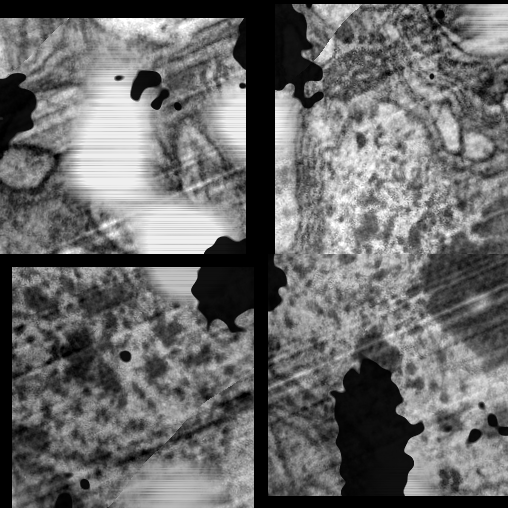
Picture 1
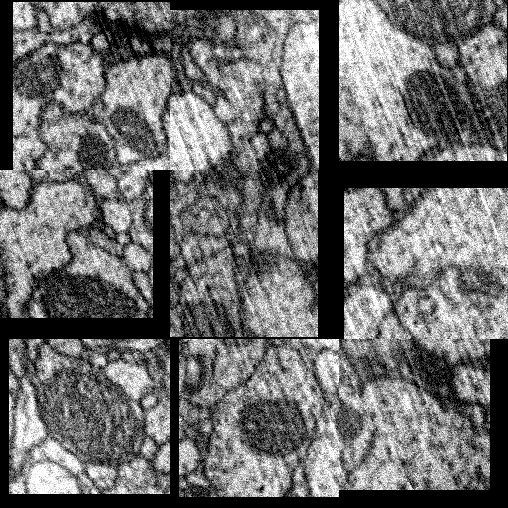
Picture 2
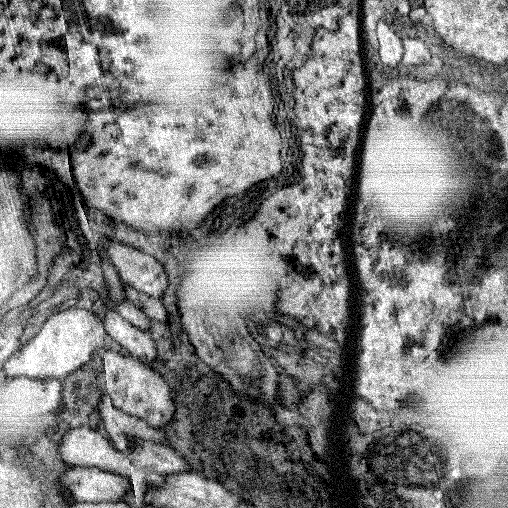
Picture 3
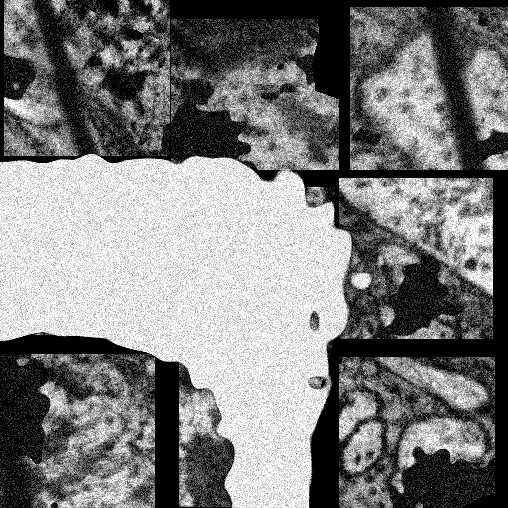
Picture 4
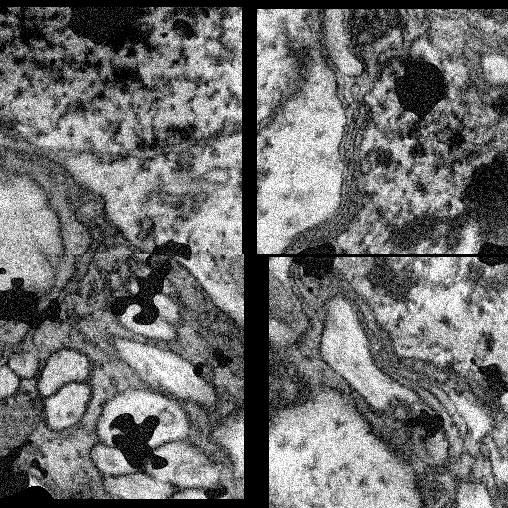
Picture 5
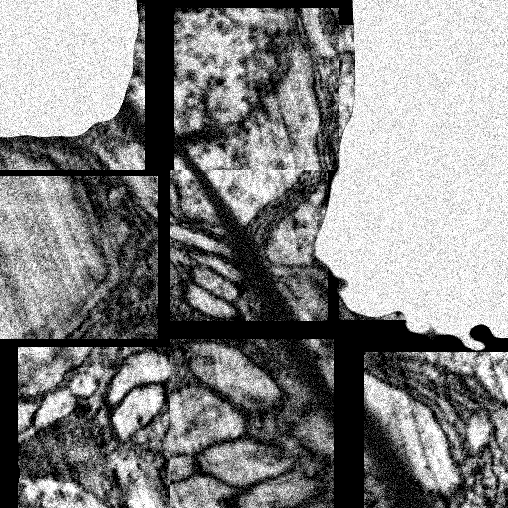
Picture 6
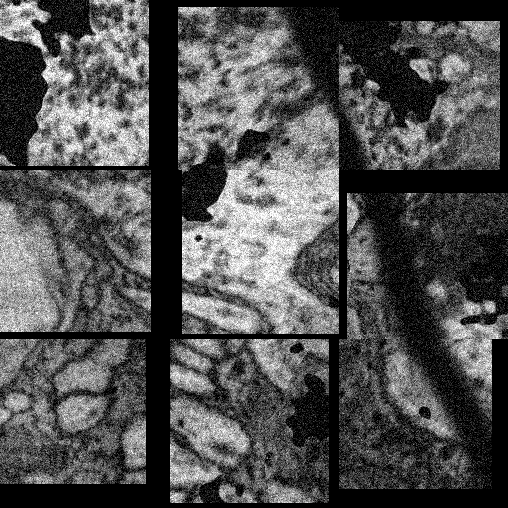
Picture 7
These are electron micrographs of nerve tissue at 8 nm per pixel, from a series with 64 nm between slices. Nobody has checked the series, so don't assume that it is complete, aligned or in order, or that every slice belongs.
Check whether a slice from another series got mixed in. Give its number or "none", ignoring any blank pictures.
2

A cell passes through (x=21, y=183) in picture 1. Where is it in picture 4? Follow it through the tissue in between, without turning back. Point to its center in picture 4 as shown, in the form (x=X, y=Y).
(x=363, y=449)

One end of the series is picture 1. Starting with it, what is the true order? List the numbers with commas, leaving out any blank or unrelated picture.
1, 3, 7, 6, 5, 4

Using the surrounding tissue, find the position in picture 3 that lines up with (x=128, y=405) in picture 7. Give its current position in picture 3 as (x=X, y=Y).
(x=65, y=404)

